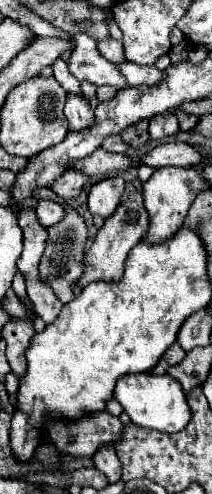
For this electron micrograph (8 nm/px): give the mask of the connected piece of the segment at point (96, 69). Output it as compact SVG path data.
M80 32L73 38L76 39L76 49L72 51L68 69L78 81L90 81L94 85L112 85L118 91L128 87L124 75L118 73L120 69L98 53L96 41L90 35Z

